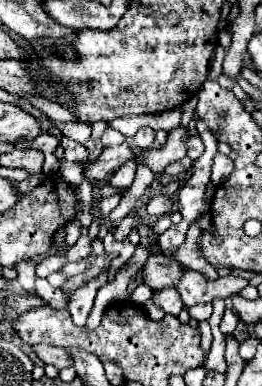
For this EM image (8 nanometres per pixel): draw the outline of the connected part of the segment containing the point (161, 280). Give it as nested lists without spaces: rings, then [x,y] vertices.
[[[150,254],[150,258],[146,260],[146,266],[144,266],[144,280],[152,290],[172,288],[176,284],[176,280],[180,280],[182,270],[184,270],[184,266],[180,262],[164,258],[160,254]]]

